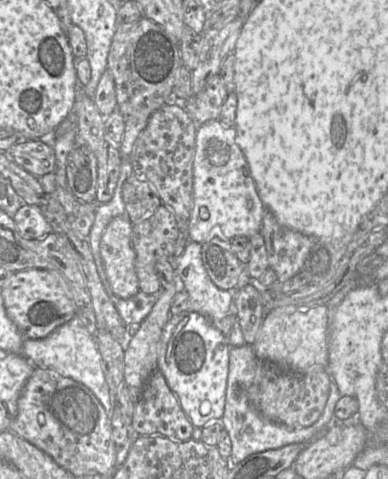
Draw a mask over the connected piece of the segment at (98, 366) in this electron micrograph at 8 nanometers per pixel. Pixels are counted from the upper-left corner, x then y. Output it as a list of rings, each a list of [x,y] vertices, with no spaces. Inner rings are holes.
[[[74,317],[70,321],[59,326],[45,338],[24,339],[20,354],[33,363],[36,367],[54,370],[59,374],[71,378],[88,387],[103,405],[108,415],[111,415],[115,406],[115,400],[113,405],[109,387],[102,368],[101,354],[98,350],[94,336],[88,332],[78,318]]]

